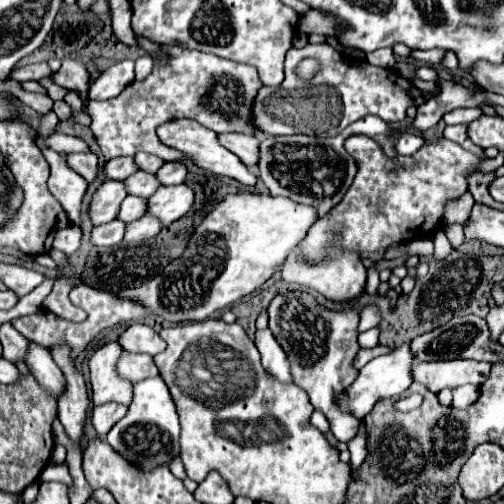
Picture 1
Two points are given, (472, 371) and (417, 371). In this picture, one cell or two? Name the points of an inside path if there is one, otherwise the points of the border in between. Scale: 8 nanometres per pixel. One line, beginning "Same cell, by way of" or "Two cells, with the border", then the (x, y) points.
Same cell, by way of (445, 374)

